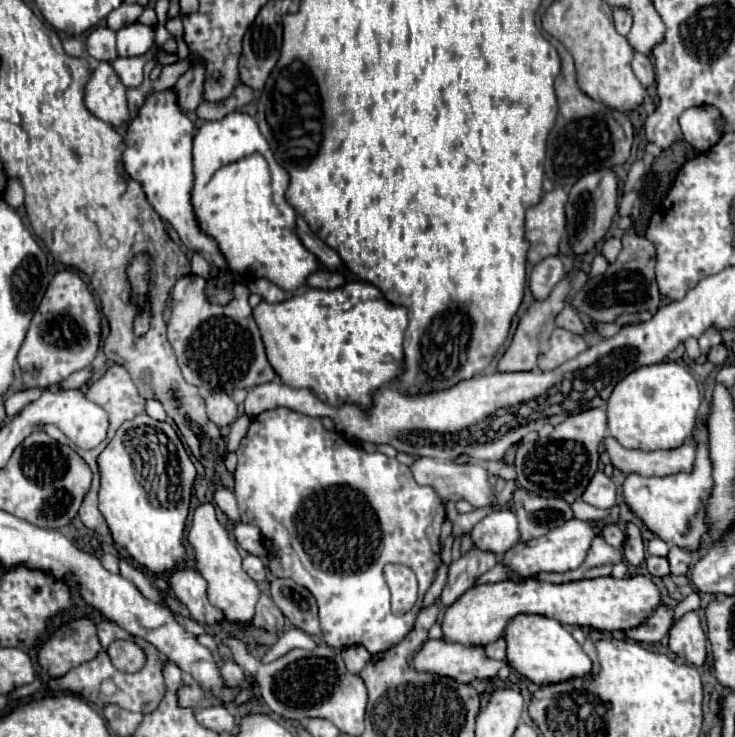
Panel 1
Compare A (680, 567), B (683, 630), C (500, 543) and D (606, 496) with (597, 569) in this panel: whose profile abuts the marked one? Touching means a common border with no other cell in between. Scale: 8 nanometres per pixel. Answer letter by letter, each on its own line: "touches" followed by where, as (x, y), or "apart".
A: apart
B: apart
C: apart
D: apart

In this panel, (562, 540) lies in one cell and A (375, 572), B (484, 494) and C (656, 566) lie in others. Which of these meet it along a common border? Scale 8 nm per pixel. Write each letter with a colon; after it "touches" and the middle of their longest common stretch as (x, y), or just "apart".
A: apart
B: apart
C: apart

